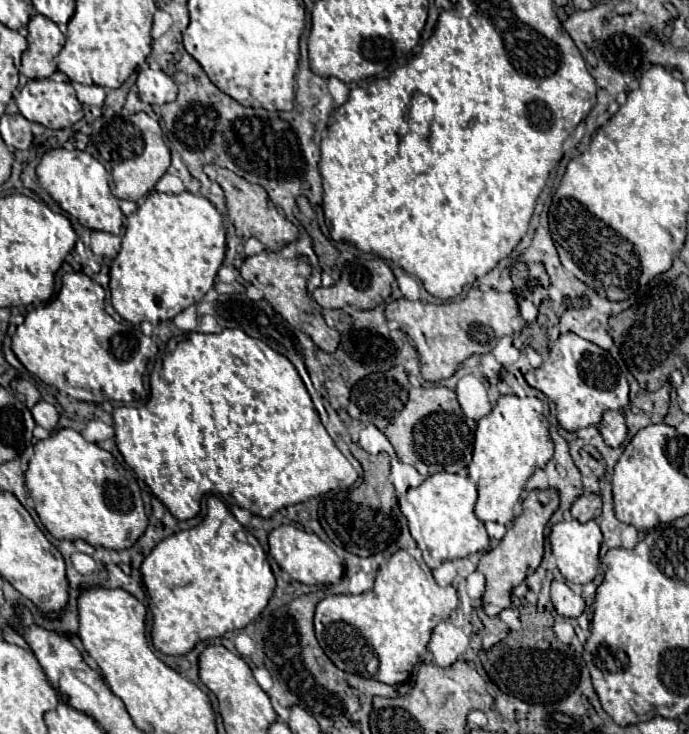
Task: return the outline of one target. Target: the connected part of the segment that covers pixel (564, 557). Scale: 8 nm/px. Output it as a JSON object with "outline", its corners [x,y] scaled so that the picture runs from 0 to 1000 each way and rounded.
{"outline":[[[835,707],[814,710],[800,718],[800,751],[808,767],[808,775],[826,794],[855,794],[864,789],[869,775],[869,749],[875,737],[869,715],[858,707],[852,713],[840,713]]]}

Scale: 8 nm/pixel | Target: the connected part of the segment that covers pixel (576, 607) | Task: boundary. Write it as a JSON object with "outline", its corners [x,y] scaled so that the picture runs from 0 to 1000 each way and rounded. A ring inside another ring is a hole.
{"outline":[[[803,792],[798,800],[798,812],[806,830],[817,841],[840,841],[849,830],[849,819],[843,811],[832,808],[823,794]]]}

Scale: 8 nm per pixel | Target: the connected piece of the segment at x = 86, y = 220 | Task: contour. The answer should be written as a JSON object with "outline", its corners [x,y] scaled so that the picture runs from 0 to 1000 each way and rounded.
{"outline":[[[102,192],[89,199],[89,203],[74,203],[62,211],[60,222],[54,225],[54,244],[60,255],[86,277],[91,287],[106,293],[120,309],[138,315],[155,315],[164,320],[176,320],[179,309],[179,290],[173,285],[173,271],[158,257],[158,236],[152,228],[123,206],[115,203],[91,203],[109,200]]]}

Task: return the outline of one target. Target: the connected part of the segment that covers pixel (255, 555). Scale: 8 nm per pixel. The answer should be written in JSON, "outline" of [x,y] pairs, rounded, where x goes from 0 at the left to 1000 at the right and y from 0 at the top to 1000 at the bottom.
{"outline":[[[312,674],[300,680],[300,704],[286,718],[225,743],[205,767],[205,783],[222,835],[219,873],[239,892],[269,892],[289,873],[361,851],[399,805],[382,745]]]}

